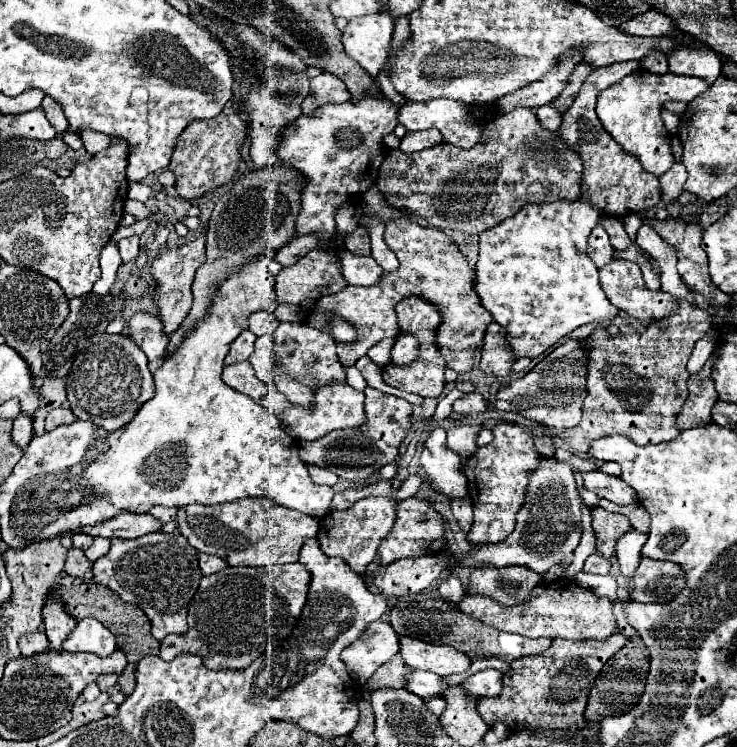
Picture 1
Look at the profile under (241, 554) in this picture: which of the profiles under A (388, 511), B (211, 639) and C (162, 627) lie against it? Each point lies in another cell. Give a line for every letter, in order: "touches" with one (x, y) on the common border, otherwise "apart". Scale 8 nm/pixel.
A: touches (318, 527)
B: touches (263, 565)
C: touches (188, 541)

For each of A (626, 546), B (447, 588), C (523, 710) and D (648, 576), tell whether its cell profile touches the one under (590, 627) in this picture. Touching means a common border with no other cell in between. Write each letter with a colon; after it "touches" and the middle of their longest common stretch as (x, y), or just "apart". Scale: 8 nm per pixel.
A: apart
B: touches (461, 600)
C: touches (586, 639)
D: apart

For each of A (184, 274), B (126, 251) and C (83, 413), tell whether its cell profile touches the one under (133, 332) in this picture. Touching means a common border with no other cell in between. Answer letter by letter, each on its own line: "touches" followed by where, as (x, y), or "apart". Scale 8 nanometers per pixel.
A: touches (163, 325)
B: apart
C: touches (137, 345)

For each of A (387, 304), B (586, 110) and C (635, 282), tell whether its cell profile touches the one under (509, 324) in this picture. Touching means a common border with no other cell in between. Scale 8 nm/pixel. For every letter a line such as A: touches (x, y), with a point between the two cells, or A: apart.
A: touches (480, 299)
B: touches (591, 205)
C: touches (605, 292)

